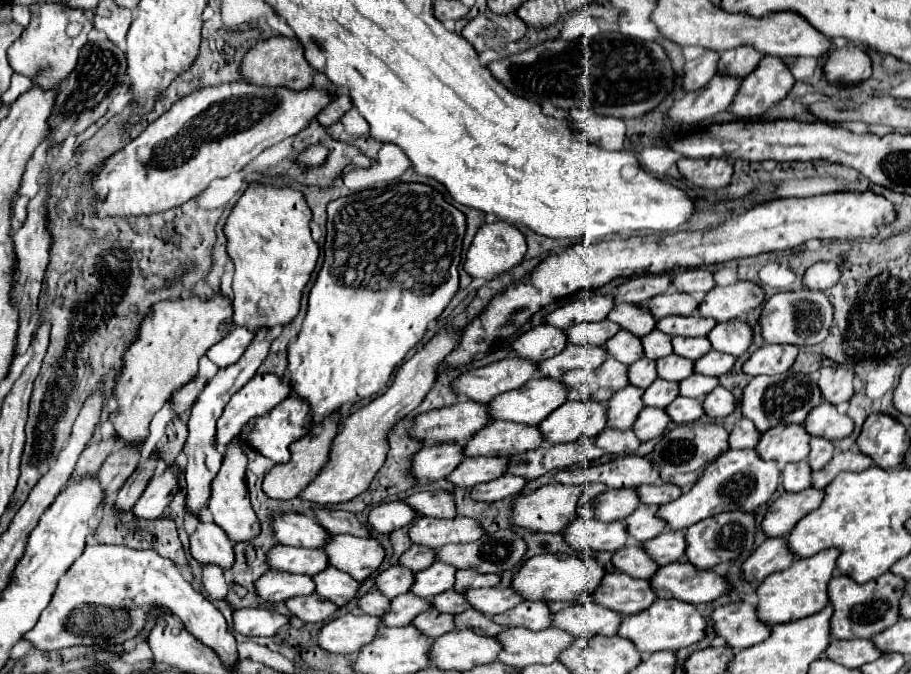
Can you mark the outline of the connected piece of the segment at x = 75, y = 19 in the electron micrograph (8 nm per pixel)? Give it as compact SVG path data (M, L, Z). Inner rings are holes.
M33 3L29 5L29 11L31 23L9 47L9 65L13 71L45 85L45 89L53 89L73 71L79 51L87 43L87 33L93 29L93 9L75 9L59 3Z

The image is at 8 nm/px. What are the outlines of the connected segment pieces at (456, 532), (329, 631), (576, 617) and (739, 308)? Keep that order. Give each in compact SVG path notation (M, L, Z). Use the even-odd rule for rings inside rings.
M417 517L409 529L409 541L415 545L425 545L431 549L439 549L447 543L471 543L477 541L485 531L477 521L469 521L469 517L455 519L433 519L433 517Z
M363 613L339 615L319 629L317 645L329 653L359 653L361 645L373 641L373 633L379 629L379 617Z
M583 603L561 609L553 615L551 627L567 631L573 637L591 637L591 635L615 635L621 617L609 609L601 609L599 605Z
M737 281L727 287L711 289L699 303L699 315L715 321L729 321L741 313L761 307L765 295L759 285L749 281Z

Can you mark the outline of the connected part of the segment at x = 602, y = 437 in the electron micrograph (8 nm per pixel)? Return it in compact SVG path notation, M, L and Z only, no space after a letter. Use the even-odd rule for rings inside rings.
M603 429L603 433L599 433L597 437L591 437L591 439L579 439L579 443L591 443L599 449L603 449L605 453L635 453L637 447L641 445L635 437L633 431L617 431L617 429Z

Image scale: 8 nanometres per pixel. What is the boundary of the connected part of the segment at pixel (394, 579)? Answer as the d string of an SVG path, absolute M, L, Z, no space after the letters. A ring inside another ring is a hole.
M401 565L389 567L381 571L375 577L375 587L387 597L393 599L405 591L409 591L409 585L413 585L413 573L409 569L401 569Z

